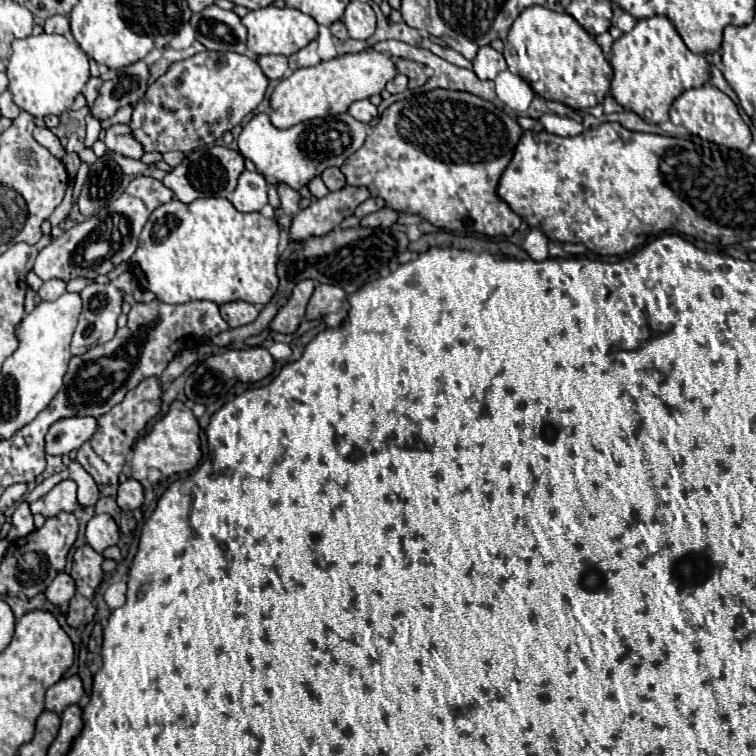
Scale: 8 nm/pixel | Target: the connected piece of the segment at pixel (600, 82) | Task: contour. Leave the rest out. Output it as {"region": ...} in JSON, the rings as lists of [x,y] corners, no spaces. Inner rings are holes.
{"region":[[[541,5],[527,7],[513,21],[503,57],[513,75],[525,79],[543,99],[563,101],[573,109],[589,109],[609,93],[613,69],[595,37],[589,35],[569,13],[557,13]]]}

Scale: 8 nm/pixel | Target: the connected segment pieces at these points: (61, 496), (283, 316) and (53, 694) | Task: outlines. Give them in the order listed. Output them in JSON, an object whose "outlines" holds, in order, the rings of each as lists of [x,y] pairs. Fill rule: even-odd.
{"outlines":[[[[71,479],[61,481],[47,495],[43,495],[35,503],[31,503],[31,511],[41,513],[45,519],[59,515],[61,511],[75,513],[79,509],[81,509],[81,505],[77,503],[77,485]]],[[[315,281],[297,283],[293,293],[291,293],[291,297],[289,297],[289,301],[275,315],[275,319],[271,321],[269,329],[277,331],[277,333],[283,333],[283,335],[295,333],[299,323],[305,319],[305,307],[307,307],[307,301],[309,301],[313,289],[315,289]]],[[[79,675],[61,679],[61,681],[57,681],[53,687],[47,689],[45,709],[61,715],[61,713],[65,711],[65,707],[79,703],[81,695],[83,695],[83,683],[81,683]]]]}

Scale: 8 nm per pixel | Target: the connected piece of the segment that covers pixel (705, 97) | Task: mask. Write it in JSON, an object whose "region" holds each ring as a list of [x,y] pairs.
{"region":[[[705,83],[699,89],[689,89],[681,97],[675,99],[675,103],[671,105],[671,123],[687,127],[691,133],[699,135],[701,139],[713,141],[717,145],[733,147],[739,151],[745,151],[753,139],[747,123],[737,111],[737,105],[723,91],[719,91],[717,87],[709,83]]]}

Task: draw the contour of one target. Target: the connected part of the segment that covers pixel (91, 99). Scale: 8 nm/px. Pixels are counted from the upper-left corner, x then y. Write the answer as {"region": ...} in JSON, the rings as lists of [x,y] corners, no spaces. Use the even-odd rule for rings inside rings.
{"region":[[[91,77],[91,79],[87,81],[87,85],[83,87],[83,95],[87,97],[87,103],[89,103],[89,107],[91,107],[91,105],[95,103],[95,99],[97,99],[99,85],[103,85],[103,81],[101,81],[99,77]]]}

